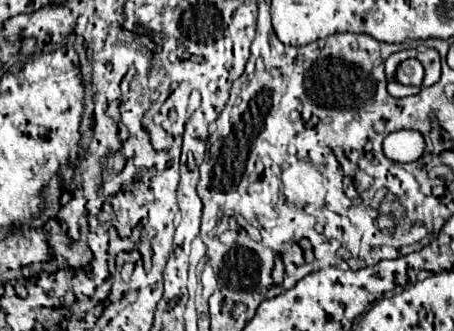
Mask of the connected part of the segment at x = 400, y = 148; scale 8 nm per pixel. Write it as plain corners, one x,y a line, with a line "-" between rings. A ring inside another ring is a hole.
400,129
384,139
384,155
396,163
416,161
424,153
424,137
414,129

